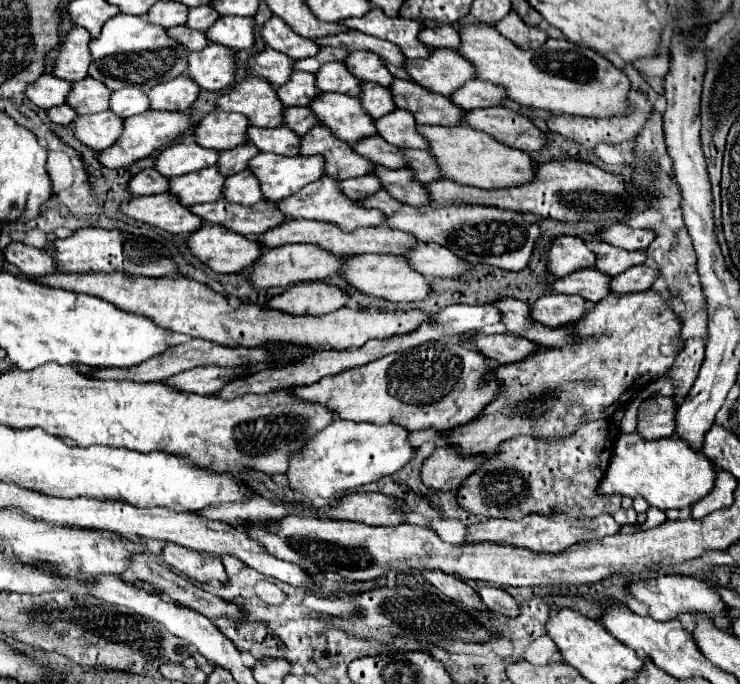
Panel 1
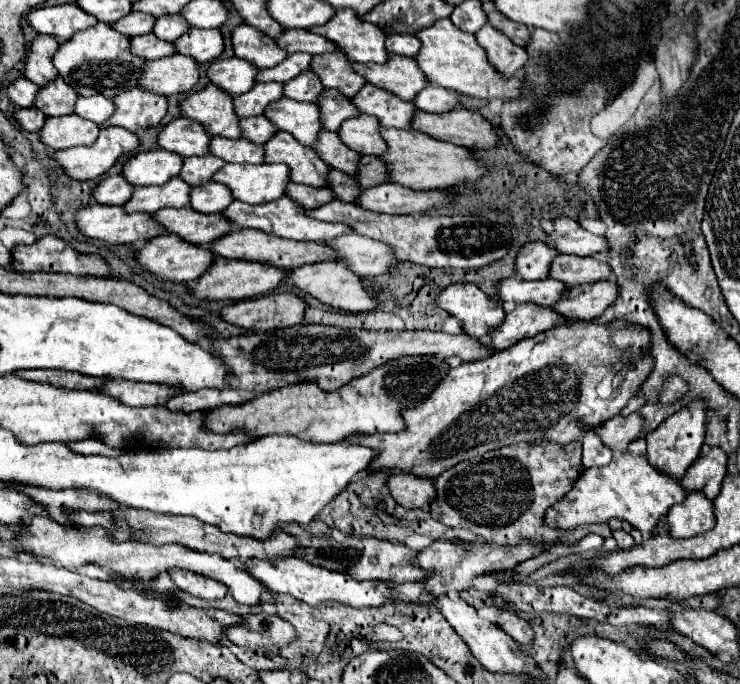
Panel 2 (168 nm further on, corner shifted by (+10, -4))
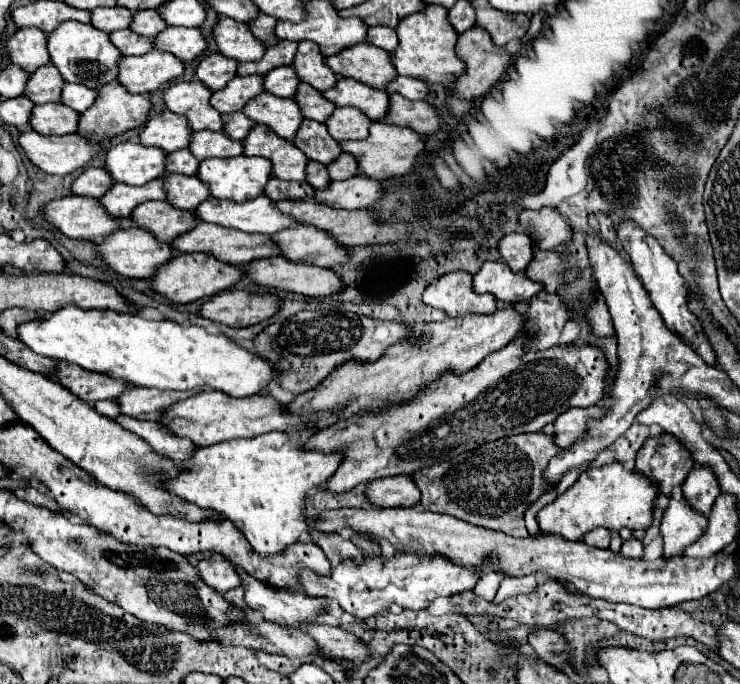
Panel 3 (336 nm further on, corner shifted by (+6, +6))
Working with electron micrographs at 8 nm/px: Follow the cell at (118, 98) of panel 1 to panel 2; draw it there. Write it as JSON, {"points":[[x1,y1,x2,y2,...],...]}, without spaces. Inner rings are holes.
{"points":[[91,96,91,98,79,98,75,114,93,120,97,124,107,122,115,112,115,102,105,96]]}

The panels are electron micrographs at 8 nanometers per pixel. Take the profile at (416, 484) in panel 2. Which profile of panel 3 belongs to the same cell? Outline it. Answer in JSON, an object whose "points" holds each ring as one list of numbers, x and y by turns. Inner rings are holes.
{"points":[[391,476,371,480,367,484,365,496,375,508,399,508,415,506,421,494,417,494,417,488,413,486,409,476]]}

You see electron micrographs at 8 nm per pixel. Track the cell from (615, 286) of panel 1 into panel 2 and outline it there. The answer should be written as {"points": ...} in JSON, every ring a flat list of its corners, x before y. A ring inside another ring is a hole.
{"points":[[601,280,595,284,573,286,561,302,555,304,555,310,563,318,593,320,599,318,619,296,619,284,611,280]]}

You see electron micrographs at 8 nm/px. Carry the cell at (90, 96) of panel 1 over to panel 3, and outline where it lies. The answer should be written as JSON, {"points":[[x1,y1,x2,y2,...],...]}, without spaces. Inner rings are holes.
{"points":[[45,64,37,68,33,74,29,74,23,96,27,96,33,104,59,102,63,84,65,80,61,78,61,74,57,74,57,68,51,64]]}

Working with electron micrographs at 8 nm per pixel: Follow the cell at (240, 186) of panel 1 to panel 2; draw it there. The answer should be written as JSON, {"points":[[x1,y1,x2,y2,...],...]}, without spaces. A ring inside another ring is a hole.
{"points":[[209,182,193,188,191,192,191,208,203,214,223,212,233,202,231,190,221,182]]}

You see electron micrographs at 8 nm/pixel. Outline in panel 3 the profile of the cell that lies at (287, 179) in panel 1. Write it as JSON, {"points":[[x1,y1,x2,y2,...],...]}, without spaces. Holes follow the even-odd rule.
{"points":[[245,156,209,158,199,164,197,178,209,186,209,196,213,198,245,202,263,194,263,188,269,180,269,162,265,162,265,158,245,158]]}

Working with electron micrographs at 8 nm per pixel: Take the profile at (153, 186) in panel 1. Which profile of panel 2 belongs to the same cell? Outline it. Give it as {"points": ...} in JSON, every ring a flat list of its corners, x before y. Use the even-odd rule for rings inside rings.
{"points":[[109,176,109,178,105,178,97,188,95,188,95,192,93,192,93,198,97,200,97,202,101,202,101,204,113,204,113,206,117,206,117,204,125,204,131,196,133,196,133,192,135,192,135,188,133,188,133,184,129,184,127,180,125,180,125,176]]}

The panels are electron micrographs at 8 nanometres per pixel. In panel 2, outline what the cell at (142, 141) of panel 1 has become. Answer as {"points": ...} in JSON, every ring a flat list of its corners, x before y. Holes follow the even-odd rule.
{"points":[[109,126,101,130,95,144,59,150,55,152,55,160,71,178,93,180,105,174,123,154,135,152,139,146,137,134,119,126]]}

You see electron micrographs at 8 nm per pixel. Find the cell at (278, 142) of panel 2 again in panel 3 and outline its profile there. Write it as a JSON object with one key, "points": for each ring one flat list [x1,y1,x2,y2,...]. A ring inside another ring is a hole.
{"points":[[257,124,243,138,243,156,267,158,273,166,271,176,279,180,305,180,307,158,293,142,277,138,269,128]]}

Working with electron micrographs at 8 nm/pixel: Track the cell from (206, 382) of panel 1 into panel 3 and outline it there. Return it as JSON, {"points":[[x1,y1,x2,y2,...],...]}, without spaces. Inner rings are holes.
{"points":[[57,362,55,370,51,372,51,380,65,386,69,392,73,392,87,404,95,404,99,400,113,400,117,398,117,394,131,388,113,378,105,378,105,374,93,374,69,362]]}

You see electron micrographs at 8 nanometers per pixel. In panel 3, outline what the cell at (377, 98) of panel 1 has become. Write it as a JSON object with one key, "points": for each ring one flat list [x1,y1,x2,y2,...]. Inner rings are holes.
{"points":[[301,82,297,86,295,102,299,104,303,118,309,118,315,122,325,122,329,118,331,110,335,108,331,102,325,102,325,98,321,98,321,92,313,90,311,86,305,86,305,82]]}

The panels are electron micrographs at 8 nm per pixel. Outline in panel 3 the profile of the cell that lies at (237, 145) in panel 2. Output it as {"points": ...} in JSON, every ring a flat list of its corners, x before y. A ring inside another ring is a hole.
{"points":[[193,132,189,140,189,150,195,158,229,158,241,154,241,140,231,140,223,132]]}

